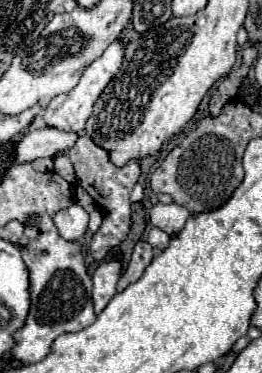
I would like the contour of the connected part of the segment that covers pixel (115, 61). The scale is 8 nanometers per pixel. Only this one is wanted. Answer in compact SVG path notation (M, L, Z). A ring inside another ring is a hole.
M117 39L117 41L113 41L113 43L105 49L105 53L103 53L97 61L93 61L93 63L85 69L85 73L83 73L83 77L79 79L79 83L77 83L75 89L57 95L57 97L47 105L47 109L43 111L45 123L51 125L51 127L55 127L55 129L67 129L67 131L75 131L75 133L83 131L83 129L85 129L85 123L87 123L87 119L89 119L89 115L91 115L91 111L93 111L95 101L99 99L99 95L103 93L103 89L109 85L109 81L119 73L123 59L125 59L125 43Z

